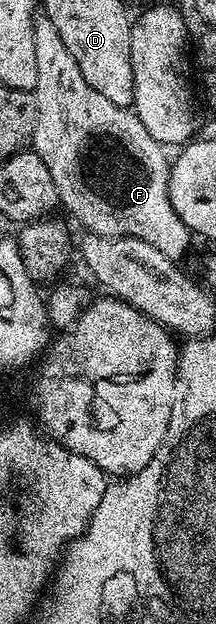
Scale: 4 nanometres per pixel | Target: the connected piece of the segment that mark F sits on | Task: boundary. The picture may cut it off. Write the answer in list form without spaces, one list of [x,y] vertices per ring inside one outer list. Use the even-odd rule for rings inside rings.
[[[35,16],[32,43],[36,47],[32,92],[38,112],[32,149],[44,159],[44,167],[48,167],[52,183],[56,183],[61,208],[66,208],[83,225],[83,230],[101,237],[144,239],[144,243],[152,243],[156,251],[164,251],[168,259],[181,262],[190,249],[192,234],[170,202],[172,161],[169,156],[166,158],[167,150],[148,135],[148,127],[140,123],[133,108],[116,107],[116,103],[104,99],[100,91],[92,91],[92,87],[84,83],[80,67],[76,67],[76,59],[72,59],[68,47],[64,47],[64,39],[60,39],[52,19]]]

